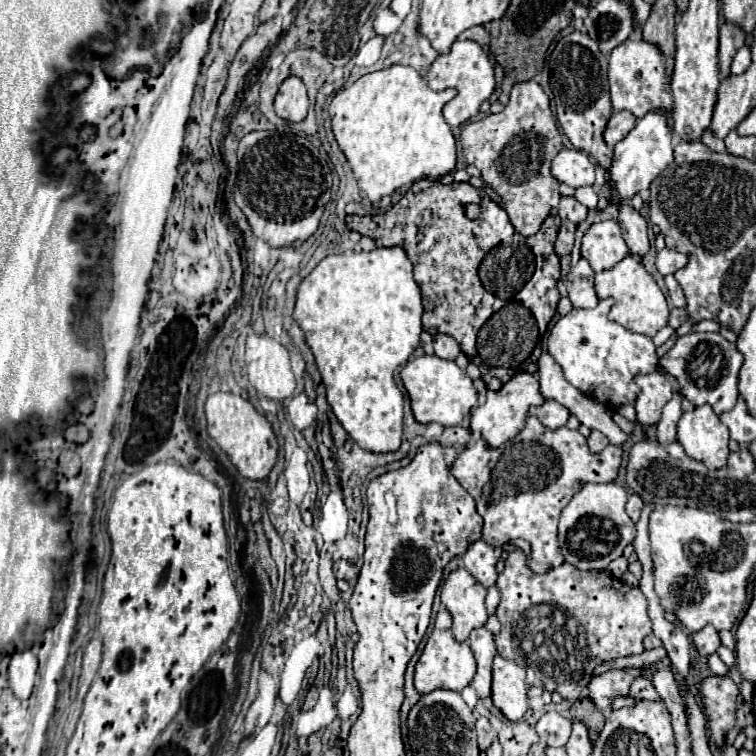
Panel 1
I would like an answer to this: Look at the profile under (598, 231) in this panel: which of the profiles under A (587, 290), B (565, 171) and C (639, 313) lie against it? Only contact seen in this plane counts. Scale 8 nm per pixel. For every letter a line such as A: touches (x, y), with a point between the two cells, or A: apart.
A: touches (589, 264)
B: apart
C: touches (612, 266)

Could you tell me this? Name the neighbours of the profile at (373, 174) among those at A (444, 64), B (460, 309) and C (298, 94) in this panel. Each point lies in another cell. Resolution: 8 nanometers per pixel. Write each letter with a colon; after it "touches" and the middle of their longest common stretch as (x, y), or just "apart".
A: touches (445, 103)
B: touches (421, 179)
C: apart

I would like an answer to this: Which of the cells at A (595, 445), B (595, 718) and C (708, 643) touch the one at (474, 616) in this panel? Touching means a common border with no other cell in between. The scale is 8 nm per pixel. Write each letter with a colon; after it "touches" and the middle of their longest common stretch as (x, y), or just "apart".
A: apart
B: apart
C: apart

